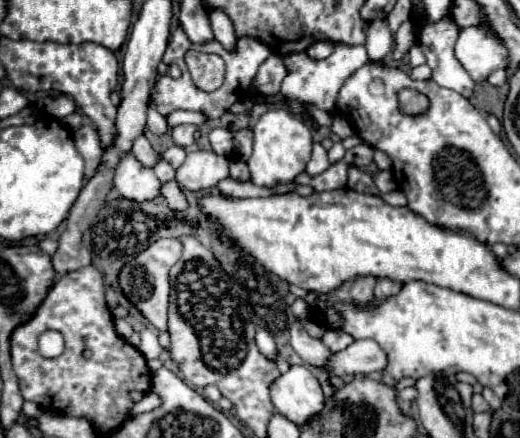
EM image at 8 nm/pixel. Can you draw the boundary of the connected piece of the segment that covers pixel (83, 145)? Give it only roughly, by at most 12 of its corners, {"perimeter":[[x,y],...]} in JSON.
{"perimeter":[[83,125],[73,135],[85,159],[85,177],[95,173],[101,153],[101,137],[95,127]]}

